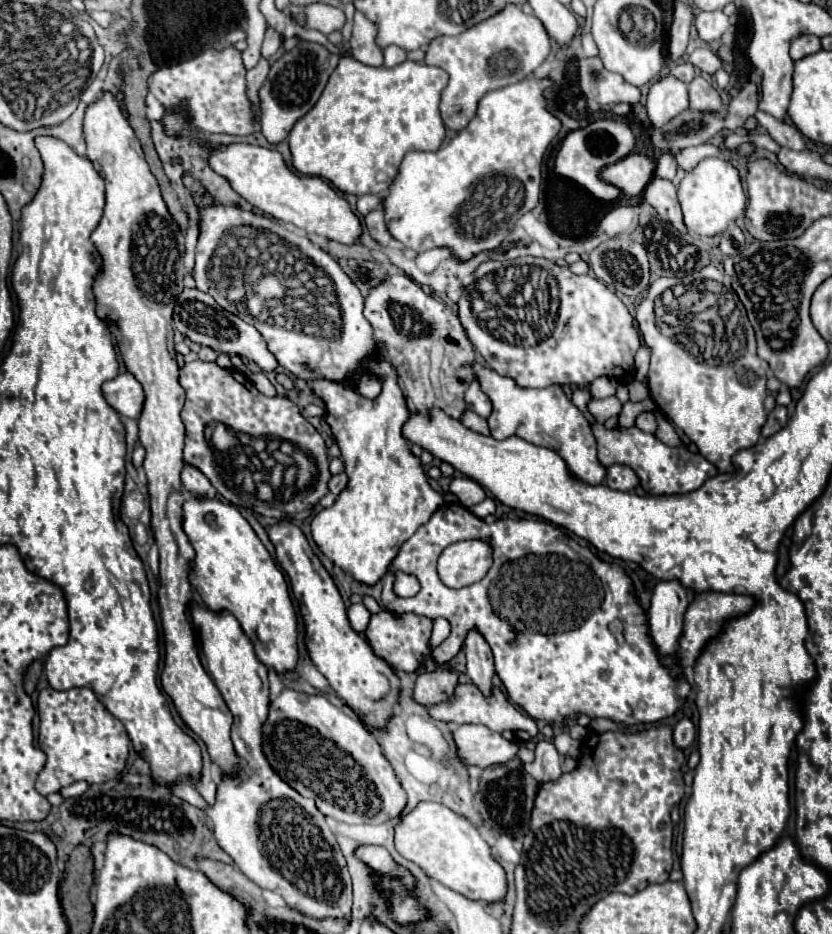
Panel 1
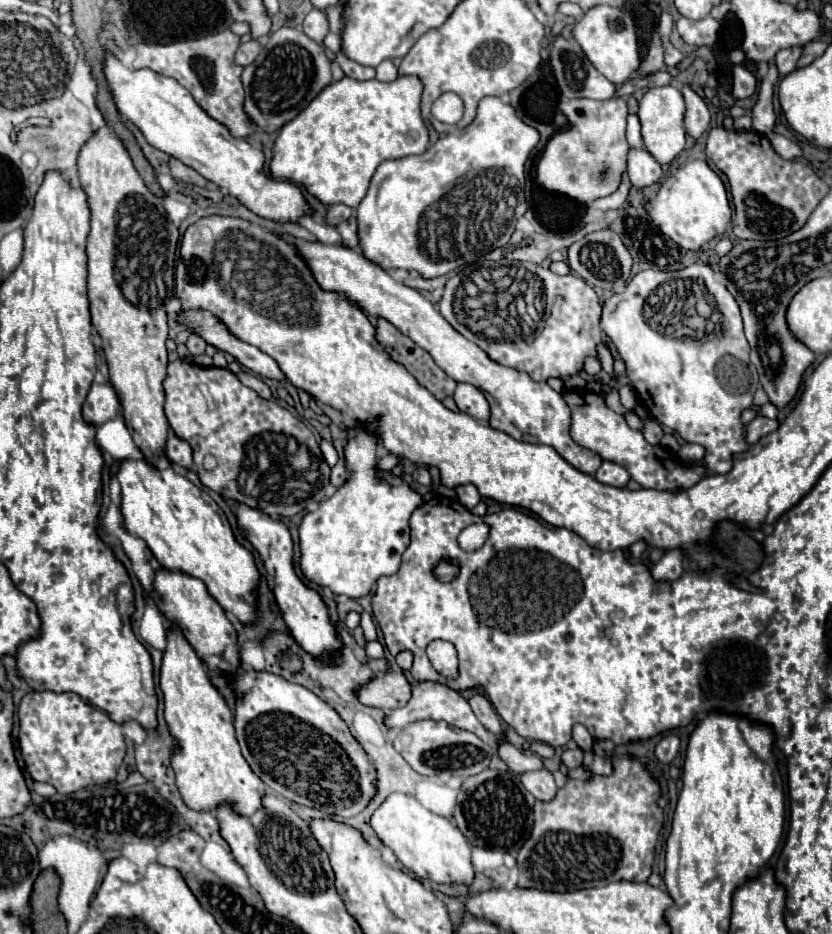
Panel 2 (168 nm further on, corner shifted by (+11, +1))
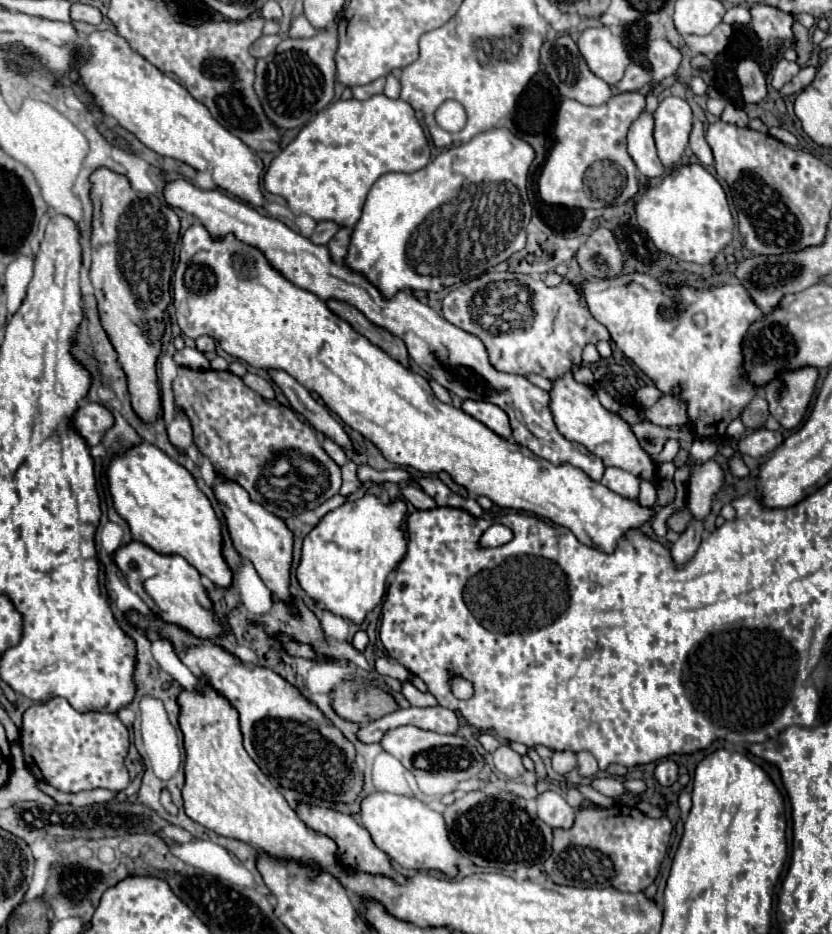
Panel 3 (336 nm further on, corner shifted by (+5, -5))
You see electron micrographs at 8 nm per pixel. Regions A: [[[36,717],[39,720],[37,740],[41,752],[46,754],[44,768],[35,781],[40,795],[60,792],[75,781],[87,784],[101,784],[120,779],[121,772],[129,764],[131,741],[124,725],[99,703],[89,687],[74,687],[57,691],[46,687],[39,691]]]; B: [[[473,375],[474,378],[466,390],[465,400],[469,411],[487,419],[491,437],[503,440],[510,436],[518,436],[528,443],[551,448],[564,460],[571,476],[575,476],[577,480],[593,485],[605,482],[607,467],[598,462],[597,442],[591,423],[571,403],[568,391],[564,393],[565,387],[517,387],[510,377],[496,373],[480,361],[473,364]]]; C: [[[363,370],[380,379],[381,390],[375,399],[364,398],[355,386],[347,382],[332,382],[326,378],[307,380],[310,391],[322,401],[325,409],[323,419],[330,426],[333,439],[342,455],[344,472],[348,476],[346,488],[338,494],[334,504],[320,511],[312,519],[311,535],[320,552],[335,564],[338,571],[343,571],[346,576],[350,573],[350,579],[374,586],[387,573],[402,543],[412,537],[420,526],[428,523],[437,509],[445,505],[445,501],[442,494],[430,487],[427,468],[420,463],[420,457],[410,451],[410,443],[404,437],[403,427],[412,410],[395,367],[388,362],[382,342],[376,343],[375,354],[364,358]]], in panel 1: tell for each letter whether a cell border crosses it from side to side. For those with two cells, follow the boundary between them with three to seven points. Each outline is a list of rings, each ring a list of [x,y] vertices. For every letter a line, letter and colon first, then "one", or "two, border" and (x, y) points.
A: one
B: two, border (474, 375), (480, 389), (489, 398), (492, 405), (487, 418)
C: one

